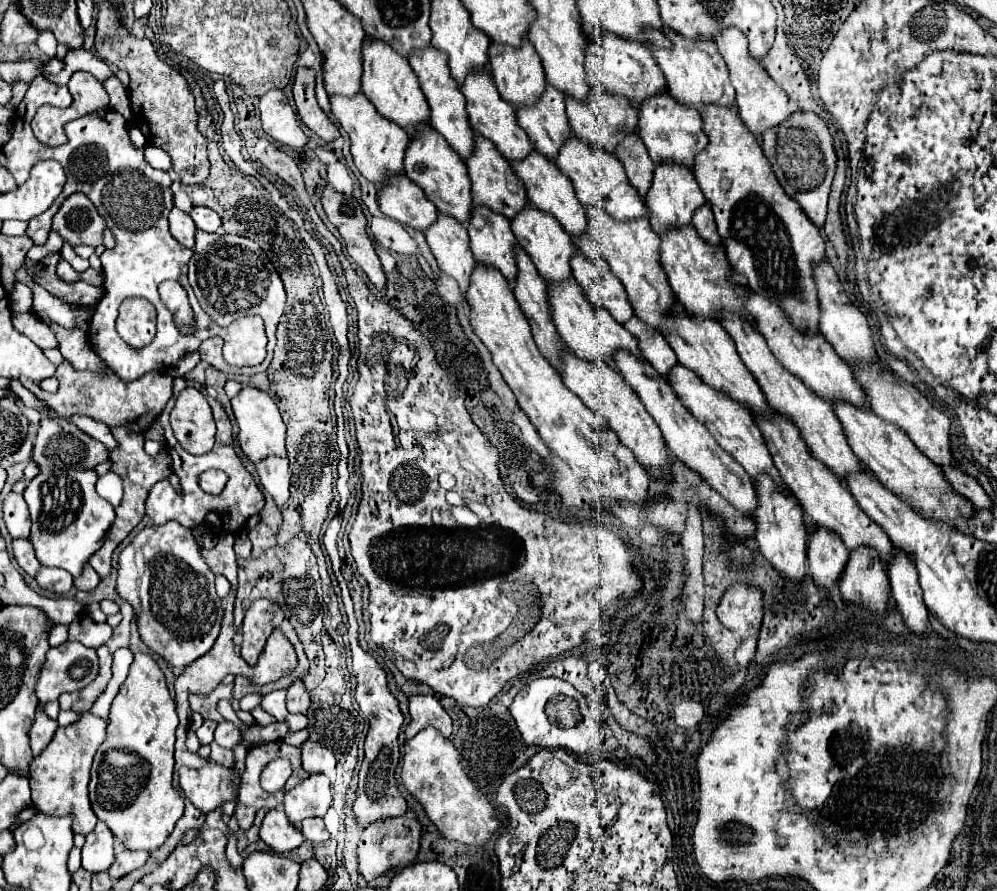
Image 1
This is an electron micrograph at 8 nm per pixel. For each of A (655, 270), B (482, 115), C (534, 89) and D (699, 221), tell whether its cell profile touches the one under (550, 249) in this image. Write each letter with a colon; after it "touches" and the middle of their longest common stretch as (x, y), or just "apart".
A: touches (573, 243)
B: apart
C: apart
D: apart

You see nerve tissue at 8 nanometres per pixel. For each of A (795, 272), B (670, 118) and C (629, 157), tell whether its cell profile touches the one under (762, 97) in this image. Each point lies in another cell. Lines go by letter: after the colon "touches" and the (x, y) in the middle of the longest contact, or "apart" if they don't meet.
A: touches (744, 123)
B: apart
C: apart

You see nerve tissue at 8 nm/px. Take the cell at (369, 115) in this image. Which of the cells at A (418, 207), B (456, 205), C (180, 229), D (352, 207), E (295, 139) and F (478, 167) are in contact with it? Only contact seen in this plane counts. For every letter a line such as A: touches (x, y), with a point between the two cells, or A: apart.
A: touches (389, 178)
B: touches (404, 154)
C: apart
D: apart
E: apart
F: apart

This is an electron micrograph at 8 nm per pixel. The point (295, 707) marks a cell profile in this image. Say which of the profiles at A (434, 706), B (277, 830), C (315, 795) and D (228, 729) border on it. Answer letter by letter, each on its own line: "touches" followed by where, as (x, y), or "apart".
A: apart
B: apart
C: apart
D: apart

